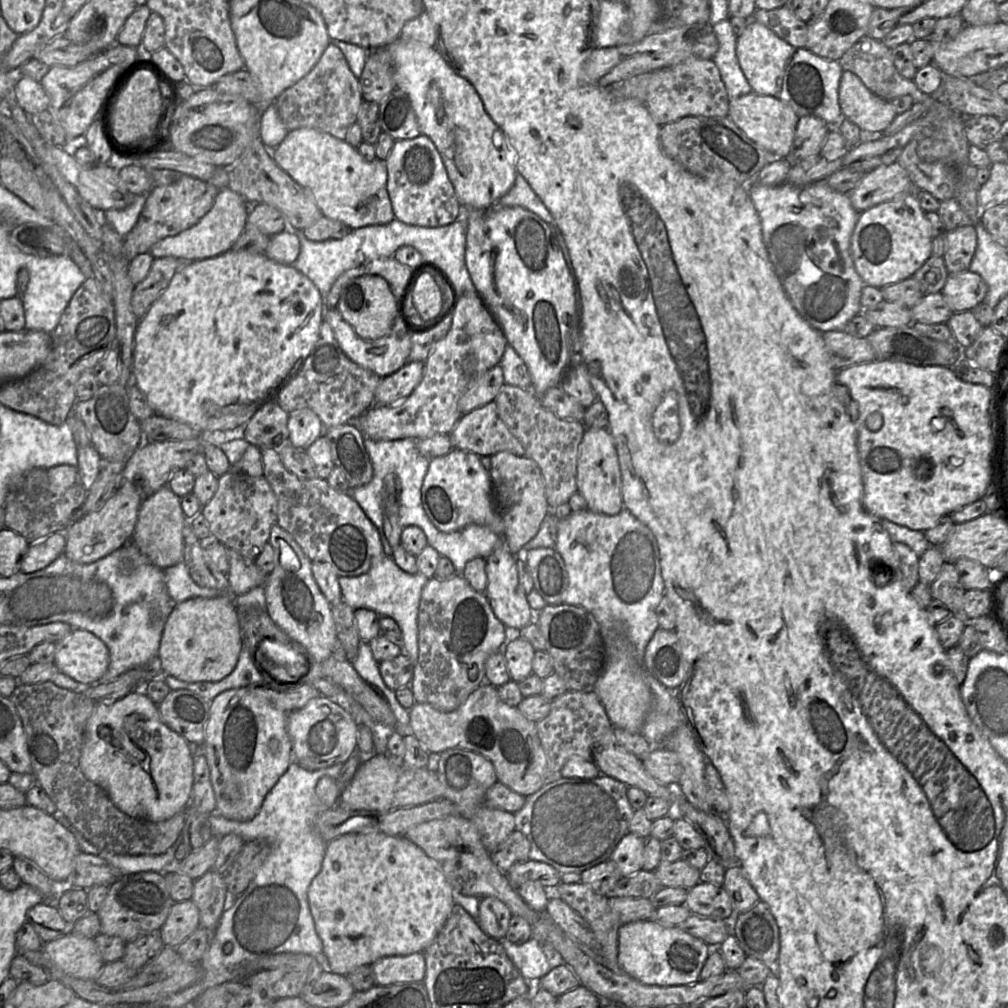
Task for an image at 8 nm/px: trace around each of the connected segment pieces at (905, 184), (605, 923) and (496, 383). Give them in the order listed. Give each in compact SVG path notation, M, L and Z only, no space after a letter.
M893 162L867 172L848 195L854 209L863 212L911 190L914 189L907 171Z
M561 882L554 890L551 890L550 893L561 898L588 922L597 941L596 953L605 960L607 967L612 970L618 970L618 933L622 924L617 914L611 910L609 904L610 896L598 894L582 882Z
M498 365L485 372L470 386L458 401L458 409L463 414L494 402L495 397L504 385L503 371Z

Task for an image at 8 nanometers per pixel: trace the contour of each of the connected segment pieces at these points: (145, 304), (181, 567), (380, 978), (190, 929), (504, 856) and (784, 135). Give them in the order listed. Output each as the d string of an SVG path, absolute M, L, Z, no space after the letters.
M172 256L154 259L147 276L135 285L131 299L132 310L139 321L168 287L173 276L190 261L193 260Z
M183 561L164 569L168 593L175 603L198 597L210 598L221 595L217 589L201 587L195 583Z
M422 952L383 957L370 966L375 985L379 986L423 982L426 972L425 956Z
M189 899L172 905L160 935L165 946L177 948L200 926L199 910Z
M514 830L495 850L490 853L492 861L498 868L506 872L516 863L529 859L531 844L527 837Z
M750 92L729 100L728 117L752 141L776 158L785 158L792 147L798 116L777 98Z

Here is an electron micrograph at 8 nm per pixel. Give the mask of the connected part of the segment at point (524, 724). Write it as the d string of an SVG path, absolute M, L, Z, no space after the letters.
M482 684L452 712L440 711L427 703L415 703L409 713L410 733L418 739L428 753L441 754L445 750L459 748L480 754L493 764L498 782L525 797L537 792L547 783L547 759L538 737L536 723L527 719L517 707L504 703L499 698L498 688L492 684Z

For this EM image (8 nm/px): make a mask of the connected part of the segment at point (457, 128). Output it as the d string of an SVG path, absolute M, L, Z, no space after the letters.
M398 39L381 48L388 48L391 53L395 63L395 89L400 89L408 95L421 135L428 136L437 147L462 207L470 210L491 208L512 188L517 171L513 150L505 134L487 113L473 85L450 67L436 47Z

